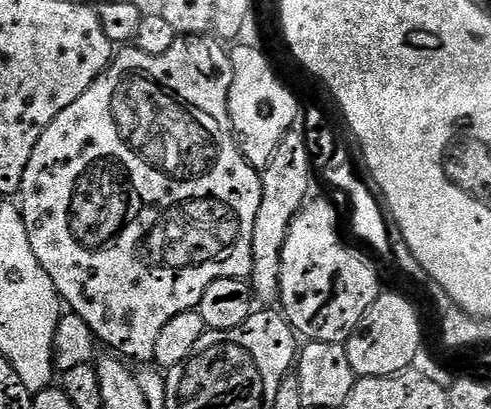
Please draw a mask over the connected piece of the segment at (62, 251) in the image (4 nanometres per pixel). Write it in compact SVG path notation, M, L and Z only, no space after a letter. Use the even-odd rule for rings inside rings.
M200 34L180 35L173 42L173 46L169 46L169 50L165 50L165 54L157 54L156 56L153 54L145 54L140 48L134 46L124 47L122 51L120 51L123 53L121 53L120 56L118 53L118 55L112 59L105 71L101 72L99 77L93 82L93 86L89 86L89 90L85 90L85 94L81 94L81 98L77 98L77 102L73 102L73 106L65 106L65 110L61 110L61 114L57 114L57 118L53 118L53 122L49 122L45 134L41 134L41 142L37 142L37 147L33 150L33 158L29 158L29 166L25 166L25 178L23 179L19 196L21 197L21 207L23 217L25 218L25 230L29 230L29 246L33 246L33 254L37 254L37 262L41 262L41 266L45 266L45 274L49 274L49 278L53 278L53 286L59 291L60 301L62 301L72 313L79 315L80 318L84 320L96 341L98 341L100 345L108 344L108 346L112 348L108 348L112 353L118 354L128 361L154 361L157 338L161 334L161 330L165 330L165 325L170 322L172 318L177 318L177 314L185 314L186 312L198 309L199 303L201 302L201 294L205 294L205 290L209 286L213 286L213 282L217 282L221 278L247 280L251 275L251 267L253 266L253 258L251 257L251 251L253 250L253 222L257 222L257 210L261 210L263 178L253 165L243 157L243 151L239 148L239 141L235 139L235 133L231 131L231 119L229 118L229 86L233 82L233 66L231 65L231 57L228 49L226 47L223 49L222 46L224 47L218 39L212 38L207 34Z

